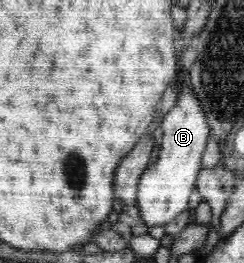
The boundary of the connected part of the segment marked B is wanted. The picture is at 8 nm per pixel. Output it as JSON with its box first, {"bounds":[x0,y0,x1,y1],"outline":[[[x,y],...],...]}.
{"bounds":[135,88,210,230],"outline":[[[184,88],[180,100],[176,101],[178,101],[176,108],[171,108],[160,120],[159,157],[146,167],[139,180],[135,206],[147,230],[154,226],[164,227],[178,214],[190,209],[188,202],[196,184],[196,177],[202,169],[201,158],[210,134],[209,121],[199,100],[194,98],[193,88],[192,90]]]}

